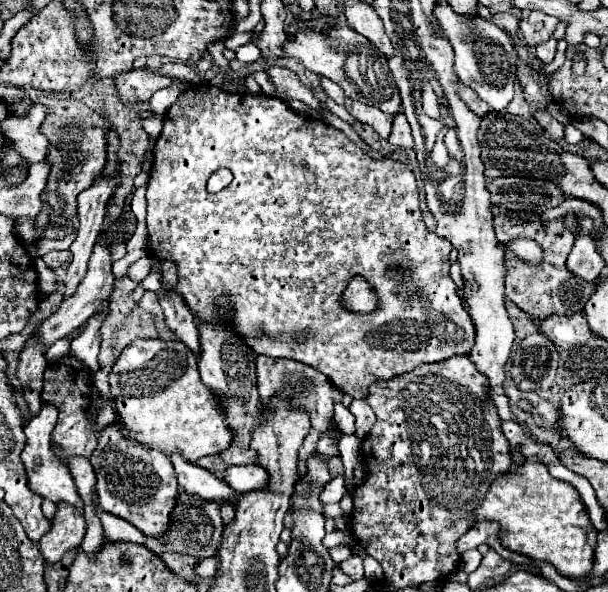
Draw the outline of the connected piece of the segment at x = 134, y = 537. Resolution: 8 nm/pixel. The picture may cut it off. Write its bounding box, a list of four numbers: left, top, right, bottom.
[93,489,145,543]

